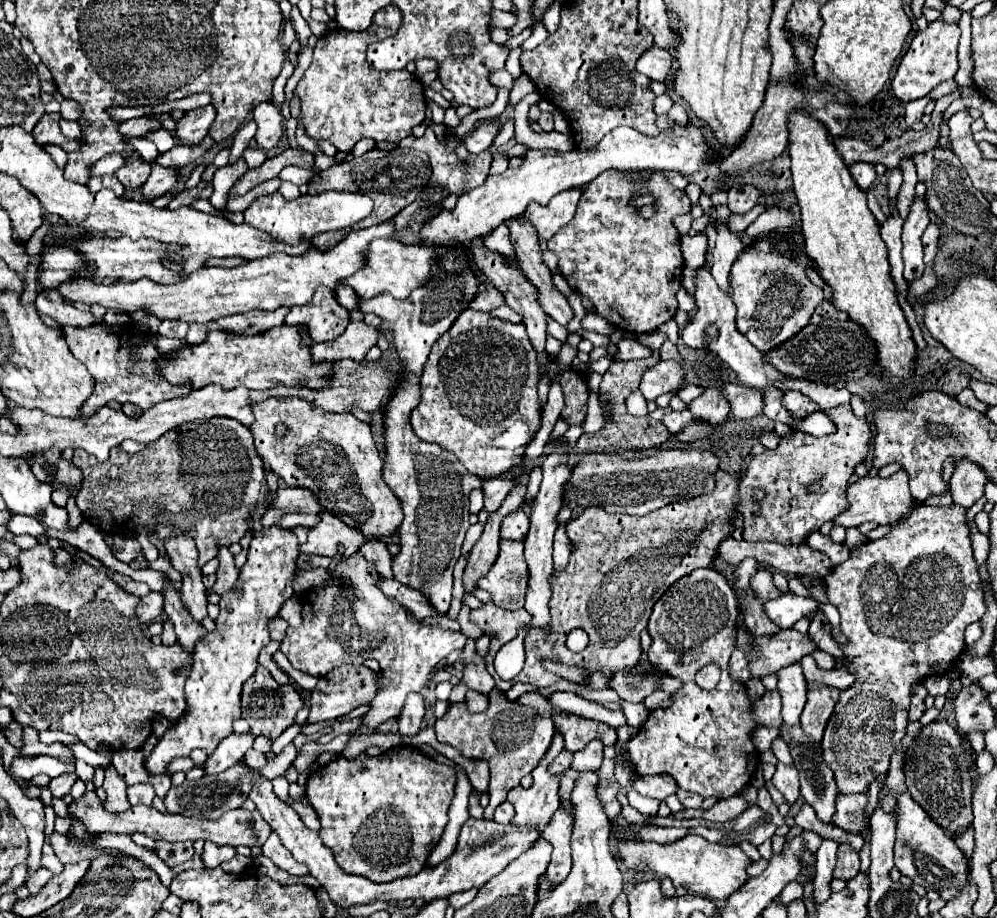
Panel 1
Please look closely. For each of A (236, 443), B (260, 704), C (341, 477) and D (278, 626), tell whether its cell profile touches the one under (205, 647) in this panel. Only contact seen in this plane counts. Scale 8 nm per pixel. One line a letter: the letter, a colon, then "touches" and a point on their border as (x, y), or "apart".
A: touches (252, 515)
B: touches (243, 686)
C: touches (277, 475)
D: touches (268, 625)

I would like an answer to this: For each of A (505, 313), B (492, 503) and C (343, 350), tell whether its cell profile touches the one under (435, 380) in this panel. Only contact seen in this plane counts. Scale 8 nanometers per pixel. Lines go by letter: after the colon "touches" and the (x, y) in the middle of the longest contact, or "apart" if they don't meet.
A: touches (504, 320)
B: touches (492, 477)
C: apart

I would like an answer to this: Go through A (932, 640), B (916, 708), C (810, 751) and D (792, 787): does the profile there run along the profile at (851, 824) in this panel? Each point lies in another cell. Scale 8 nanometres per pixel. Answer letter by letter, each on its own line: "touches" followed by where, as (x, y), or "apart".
A: touches (851, 793)
B: apart
C: touches (835, 809)
D: apart

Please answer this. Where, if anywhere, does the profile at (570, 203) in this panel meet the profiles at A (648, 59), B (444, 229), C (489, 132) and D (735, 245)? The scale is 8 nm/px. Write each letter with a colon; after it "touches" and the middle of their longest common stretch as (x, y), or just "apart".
A: apart
B: touches (548, 201)
C: apart
D: apart

